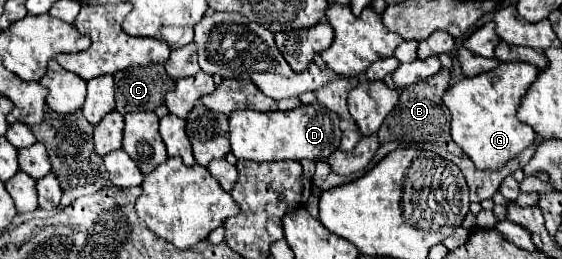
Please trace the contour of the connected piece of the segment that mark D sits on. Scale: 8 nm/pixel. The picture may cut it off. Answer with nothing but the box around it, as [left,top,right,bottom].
[229,105,341,163]

